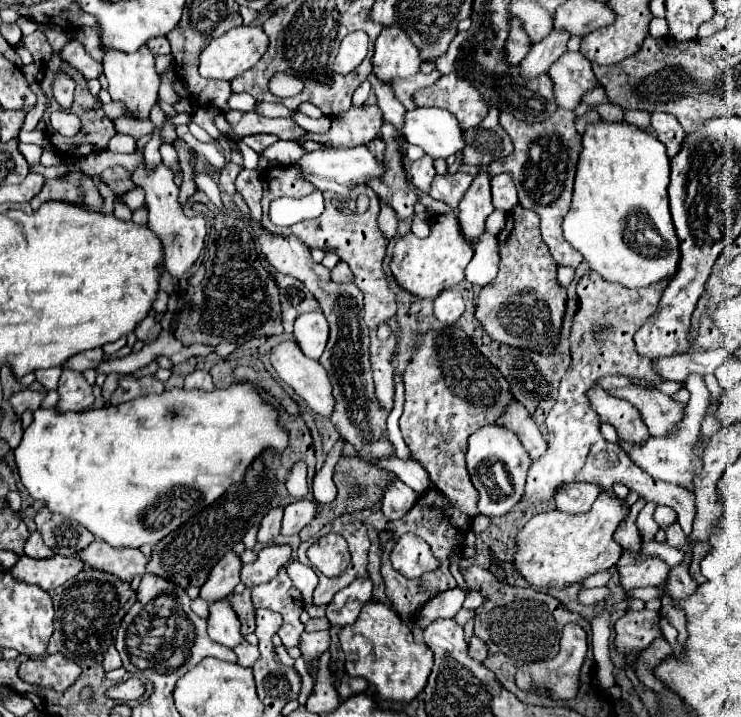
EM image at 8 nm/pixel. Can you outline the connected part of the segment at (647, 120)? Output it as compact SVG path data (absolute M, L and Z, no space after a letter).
M635 111L633 115L625 115L625 120L629 123L635 123L640 129L647 129L651 125L651 115L645 111Z

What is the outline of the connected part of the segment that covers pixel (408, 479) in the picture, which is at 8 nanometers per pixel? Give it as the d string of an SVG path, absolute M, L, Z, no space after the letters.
M393 457L393 459L381 459L381 463L375 463L375 465L387 471L393 471L405 485L409 485L419 495L423 495L425 489L429 487L427 473L417 461L403 461L403 459Z

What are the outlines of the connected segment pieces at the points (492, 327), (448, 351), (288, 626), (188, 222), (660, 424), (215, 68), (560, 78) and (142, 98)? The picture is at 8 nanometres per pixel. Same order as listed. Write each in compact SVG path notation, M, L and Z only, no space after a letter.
M521 205L509 211L505 229L499 233L499 251L499 275L479 293L475 309L477 321L495 341L531 351L549 351L559 339L567 295L565 287L557 281L557 263L541 239L537 213Z
M451 325L441 331L415 333L415 339L417 339L417 345L405 367L405 411L399 419L403 439L409 445L413 457L419 459L419 463L427 469L427 473L435 481L437 489L443 491L449 505L467 513L469 517L477 517L479 515L477 491L471 485L469 473L465 467L467 439L477 429L495 423L505 413L505 407L513 401L513 393L511 393L505 377L499 373L499 369L495 369L483 357L483 353L473 345L473 341L465 335L463 329Z
M285 567L279 569L273 581L253 587L251 597L253 597L255 609L265 607L271 611L279 611L283 615L279 637L285 647L295 647L299 641L299 635L303 633L303 623L299 621L299 613L303 611L303 597L301 597L301 591L293 587L291 579L285 573Z
M143 165L139 167L139 171L133 175L133 181L139 183L145 189L145 201L149 205L149 227L161 237L161 241L165 243L165 269L173 279L181 279L197 261L201 249L203 249L203 241L205 241L205 217L187 217L177 201L179 195L179 187L175 185L173 180L173 171L165 165L159 165L153 173L147 173L143 169Z
M625 387L625 389L613 391L611 395L633 403L641 411L641 417L649 427L651 437L667 437L685 417L685 405L671 399L669 395L663 395L661 391Z
M241 25L241 27L233 27L229 33L225 33L219 39L213 39L205 51L201 53L201 65L199 65L199 73L203 77L213 77L213 79L225 79L231 81L237 75L241 75L243 71L251 69L265 53L269 47L269 37L265 35L265 31L261 27L255 25Z
M563 53L553 67L549 67L549 77L553 81L553 95L559 107L575 109L581 95L597 85L591 71L591 63L581 53Z
M141 45L135 53L103 49L103 67L105 77L109 81L111 97L115 101L123 101L129 107L129 111L133 111L139 119L147 119L151 105L157 101L157 91L161 85L161 75L155 71L155 57L147 49L147 45Z

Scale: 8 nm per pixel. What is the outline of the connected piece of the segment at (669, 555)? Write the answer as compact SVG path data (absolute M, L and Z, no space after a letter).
M657 541L647 543L643 551L647 551L647 555L649 555L649 553L651 553L651 555L659 555L669 567L681 565L681 563L683 563L683 557L685 557L683 551L679 551L679 549L671 547L671 545L667 545L667 543L657 543Z

